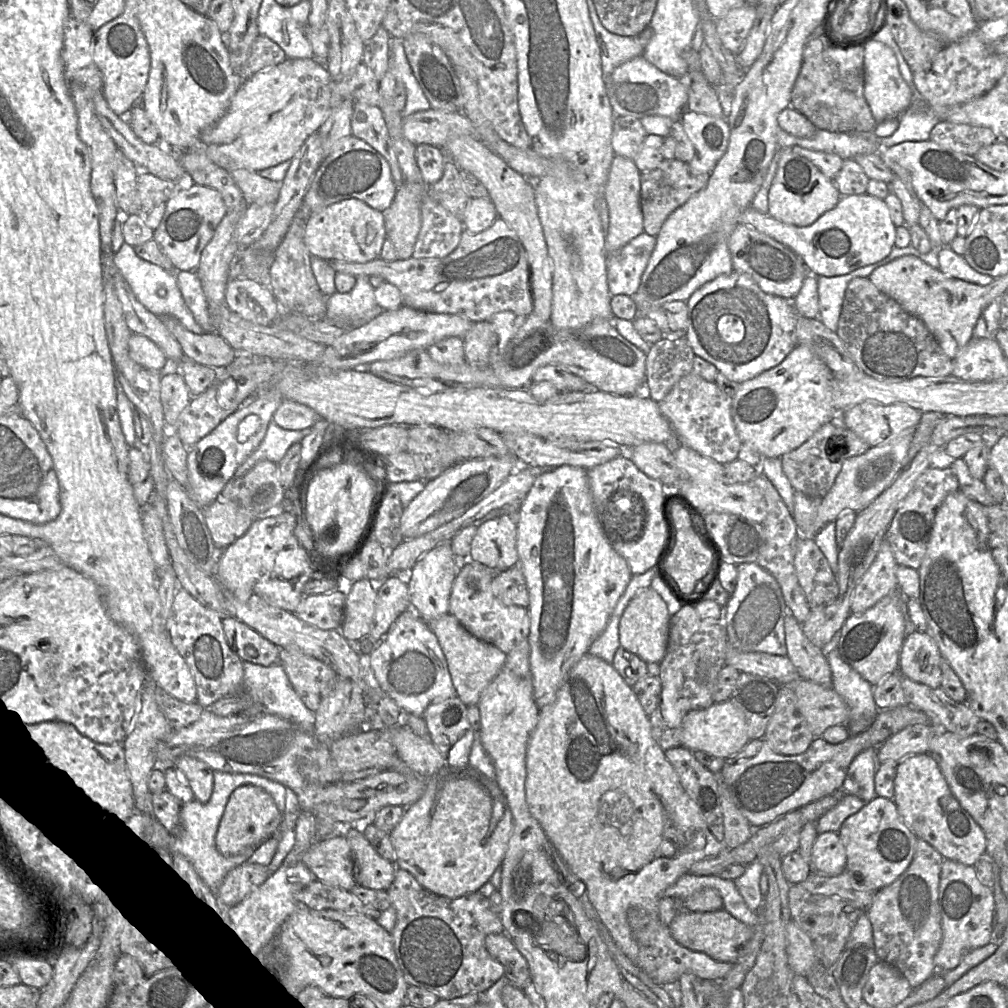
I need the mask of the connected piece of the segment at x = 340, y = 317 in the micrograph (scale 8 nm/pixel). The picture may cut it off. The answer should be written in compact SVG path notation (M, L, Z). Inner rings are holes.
M360 275L356 278L356 285L350 292L336 292L327 299L326 317L334 324L359 322L360 315L379 306L369 276Z

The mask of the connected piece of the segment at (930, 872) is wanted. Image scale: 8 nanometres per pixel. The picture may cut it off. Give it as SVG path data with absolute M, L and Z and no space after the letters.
M917 838L914 857L905 871L891 884L878 890L866 910L873 929L874 949L878 960L896 968L917 989L936 973L934 955L942 940L938 904L940 874L944 858L928 842Z

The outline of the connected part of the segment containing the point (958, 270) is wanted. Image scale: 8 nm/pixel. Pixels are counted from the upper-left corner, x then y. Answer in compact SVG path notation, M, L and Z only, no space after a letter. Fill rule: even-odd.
M950 246L937 249L939 270L947 276L978 285L988 285L993 277L974 270L962 255L955 253Z

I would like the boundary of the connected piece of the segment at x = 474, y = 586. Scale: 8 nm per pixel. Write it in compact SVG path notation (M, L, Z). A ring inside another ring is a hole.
M469 559L461 560L449 597L449 613L472 635L507 654L522 640L527 639L530 619L527 608L504 605L494 595L491 582L495 572Z

